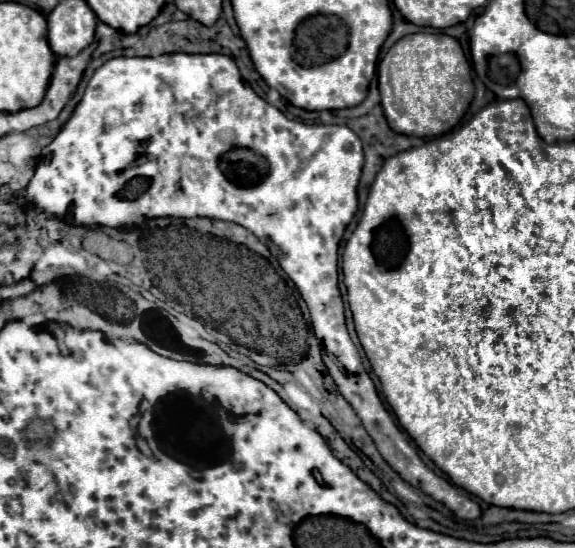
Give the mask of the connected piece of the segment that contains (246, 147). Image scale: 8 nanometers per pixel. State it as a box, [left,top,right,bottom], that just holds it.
[23,52,481,520]

